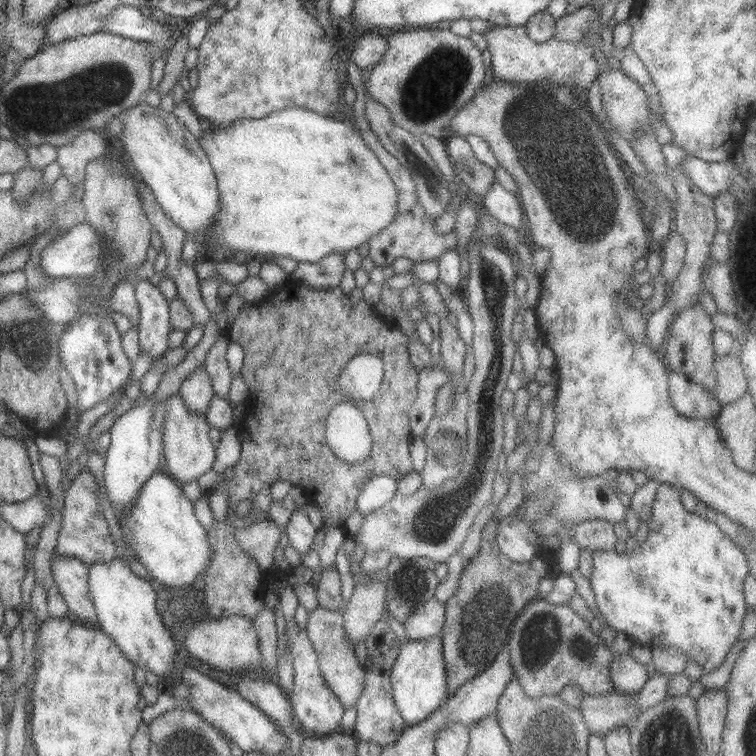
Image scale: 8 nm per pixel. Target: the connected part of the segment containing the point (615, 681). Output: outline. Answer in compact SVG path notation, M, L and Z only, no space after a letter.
M621 653L609 663L609 680L615 691L637 693L650 675L648 667L636 662L629 653Z

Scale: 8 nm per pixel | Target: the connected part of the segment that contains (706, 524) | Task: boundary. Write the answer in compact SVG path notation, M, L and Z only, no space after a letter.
M658 484L656 487L657 490L655 490L655 496L653 496L649 520L647 520L648 531L645 534L645 538L643 538L642 542L635 544L630 554L626 554L626 552L618 554L615 550L591 551L591 575L589 575L588 581L593 591L595 606L597 606L601 616L603 616L605 626L609 626L614 632L623 632L627 637L633 639L633 644L647 647L650 650L655 647L675 647L675 649L679 649L685 655L685 658L692 658L701 666L701 675L706 674L712 672L713 668L715 670L719 665L723 664L725 654L739 640L739 629L741 629L741 623L749 609L743 602L742 593L742 582L748 573L746 558L742 548L735 545L714 523L695 515L695 512L687 512L681 506L674 487L664 484Z

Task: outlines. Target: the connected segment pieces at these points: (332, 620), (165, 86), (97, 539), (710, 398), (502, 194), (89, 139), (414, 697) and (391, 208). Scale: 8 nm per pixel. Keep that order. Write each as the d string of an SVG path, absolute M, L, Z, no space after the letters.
M317 605L309 611L304 631L316 652L318 669L325 684L341 702L341 706L345 709L353 707L363 688L364 670L356 659L354 645L345 636L341 614Z
M185 31L181 32L173 46L166 51L166 59L164 59L163 77L159 80L156 88L159 96L170 94L171 86L175 84L175 80L181 78L181 72L184 70L184 58L187 52L187 38Z
M84 466L69 483L69 487L63 489L63 511L60 516L60 528L57 533L55 554L60 558L75 558L84 565L91 563L107 563L117 558L109 528L99 503L96 493L101 491L99 484L94 481L91 470Z
M668 372L667 384L671 407L679 416L710 420L720 412L718 400L699 384L689 382L685 376Z
M494 182L479 201L489 216L495 218L501 227L522 228L521 220L524 218L519 199L503 189L499 183Z
M83 130L69 143L56 148L55 162L61 175L76 188L83 182L85 165L98 159L107 151L105 138L98 130Z
M441 634L423 640L408 640L399 647L389 676L393 704L407 726L427 718L449 695L441 650Z
M289 107L283 108L281 112L273 112L265 118L259 118L259 120L241 118L241 120L233 122L227 128L212 128L204 124L202 124L202 128L202 134L197 140L211 165L215 177L215 184L217 185L217 191L219 191L219 208L213 216L213 224L209 224L205 234L186 236L184 239L181 253L179 253L179 261L188 266L193 266L202 259L213 261L220 256L221 258L230 259L237 252L253 254L255 259L261 259L266 254L271 254L273 258L285 256L285 258L291 258L296 263L315 263L319 262L319 259L329 256L329 254L344 255L347 250L360 248L360 245L366 244L371 236L376 236L379 230L387 228L391 224L393 216L395 216L395 210L397 210L395 185L393 185L391 177L389 177L383 165L379 163L377 157L365 145L360 131L348 122L335 121L331 116L317 114L301 107Z

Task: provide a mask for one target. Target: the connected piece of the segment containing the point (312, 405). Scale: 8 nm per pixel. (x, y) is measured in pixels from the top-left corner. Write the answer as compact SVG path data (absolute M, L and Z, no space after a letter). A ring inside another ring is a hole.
M305 286L293 288L291 298L281 304L279 289L273 292L265 302L259 305L245 304L233 318L231 326L226 330L230 342L244 350L243 364L238 375L247 386L247 395L253 394L252 402L245 403L242 418L234 427L239 438L240 455L233 466L233 475L211 488L223 490L227 494L227 508L235 510L241 500L248 500L253 507L245 520L252 519L256 514L254 506L255 494L261 488L267 488L274 482L289 481L293 486L302 488L310 503L319 506L322 512L322 530L313 536L313 547L321 546L325 536L323 530L327 527L337 527L343 533L344 522L355 511L355 499L363 483L373 475L387 475L398 481L405 474L411 473L412 464L409 456L410 434L407 414L415 400L415 384L418 372L408 360L406 336L397 332L391 320L380 318L372 306L360 299L351 304L347 295L337 286L333 290L309 290ZM361 354L377 357L385 366L385 376L382 377L380 390L372 396L371 401L358 402L357 408L365 418L372 440L369 454L363 461L349 464L339 460L326 446L324 436L324 421L331 408L340 401L345 401L341 395L333 391L335 376L343 370L343 366L354 357Z

